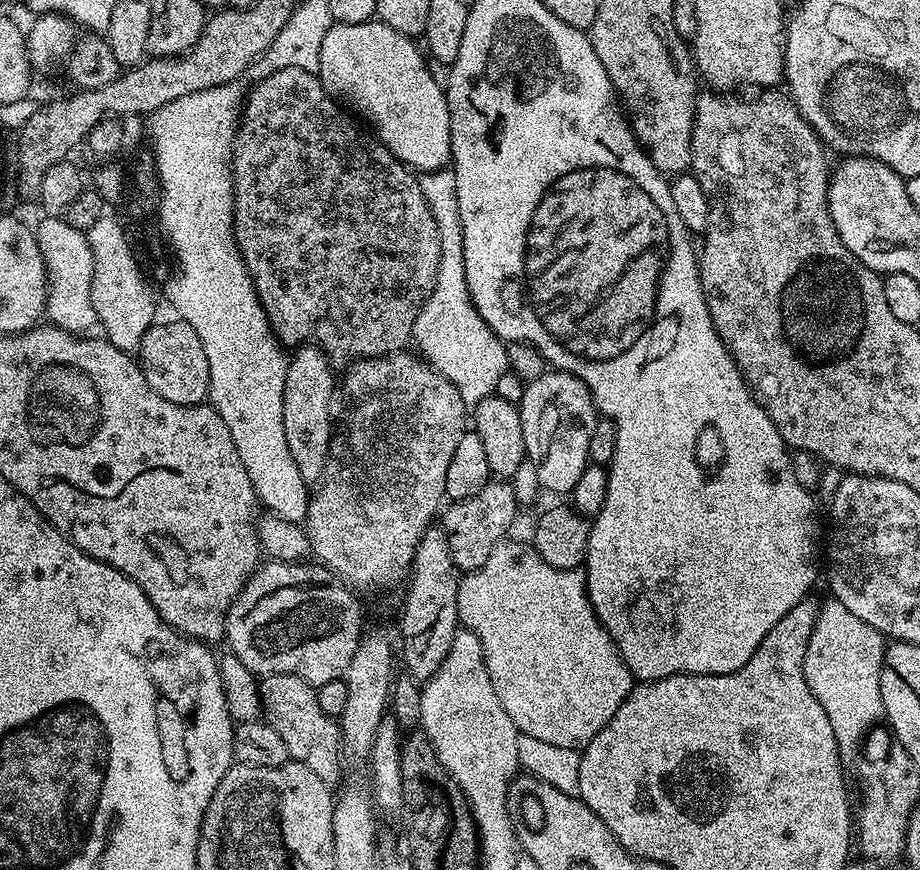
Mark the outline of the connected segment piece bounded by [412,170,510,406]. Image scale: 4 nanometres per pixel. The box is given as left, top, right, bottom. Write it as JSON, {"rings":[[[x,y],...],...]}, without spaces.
{"rings":[[[451,170],[426,172],[419,177],[419,182],[422,186],[422,194],[426,194],[426,202],[434,214],[434,220],[438,222],[438,234],[442,238],[442,254],[440,255],[436,284],[432,288],[431,294],[428,295],[427,302],[422,306],[412,331],[414,344],[420,347],[418,349],[419,355],[436,371],[444,375],[458,390],[458,394],[462,394],[465,404],[475,406],[478,402],[482,402],[482,398],[493,395],[498,386],[498,378],[502,378],[502,374],[510,371],[509,345],[499,336],[495,336],[490,330],[490,326],[486,326],[482,314],[478,314],[472,294],[468,289],[466,262],[464,261],[464,234],[458,210],[458,198],[456,197],[455,172]]]}

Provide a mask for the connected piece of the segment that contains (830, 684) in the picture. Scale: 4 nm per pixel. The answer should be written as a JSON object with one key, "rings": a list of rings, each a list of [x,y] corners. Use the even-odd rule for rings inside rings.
{"rings":[[[828,598],[821,603],[810,642],[806,646],[804,673],[814,698],[822,702],[822,710],[826,710],[826,718],[830,718],[841,753],[848,754],[855,748],[857,751],[864,737],[877,727],[884,715],[880,675],[885,647],[883,633],[867,625],[857,615],[850,614],[842,602]]]}

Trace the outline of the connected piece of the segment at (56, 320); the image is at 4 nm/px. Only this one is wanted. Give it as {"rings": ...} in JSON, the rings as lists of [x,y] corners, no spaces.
{"rings":[[[47,216],[41,217],[40,222],[35,225],[36,241],[39,250],[42,252],[43,264],[47,268],[48,292],[46,302],[47,319],[60,329],[77,334],[85,333],[92,324],[97,323],[94,306],[90,296],[91,282],[93,276],[93,256],[89,246],[88,238],[74,226],[70,226],[63,220],[63,217]]]}

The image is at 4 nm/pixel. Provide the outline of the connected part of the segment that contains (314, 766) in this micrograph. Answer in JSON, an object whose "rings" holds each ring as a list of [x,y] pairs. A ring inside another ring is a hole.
{"rings":[[[282,674],[281,676],[265,676],[259,681],[258,691],[260,703],[266,713],[266,723],[274,730],[282,742],[286,742],[289,757],[297,764],[305,764],[318,778],[331,781],[332,776],[340,772],[340,748],[342,737],[339,723],[333,717],[322,714],[322,706],[318,706],[316,688],[302,678]]]}

